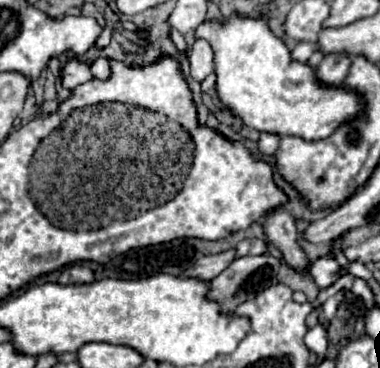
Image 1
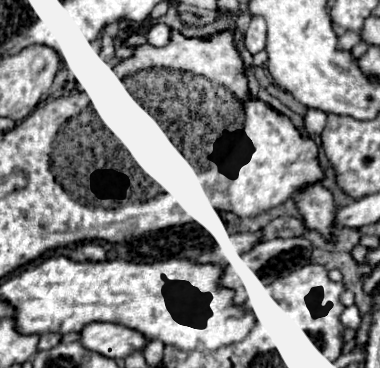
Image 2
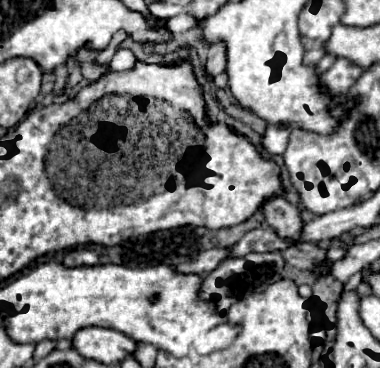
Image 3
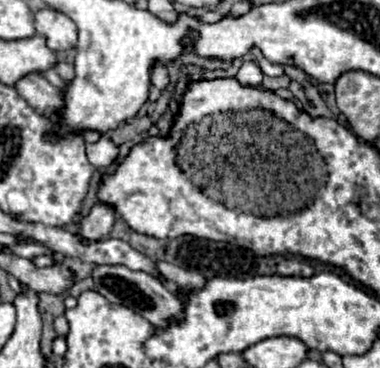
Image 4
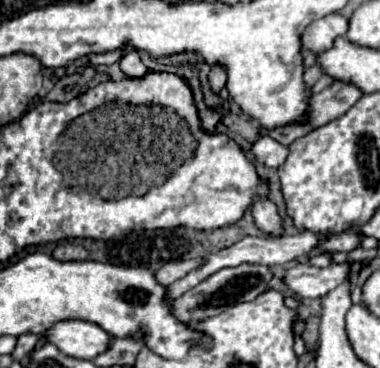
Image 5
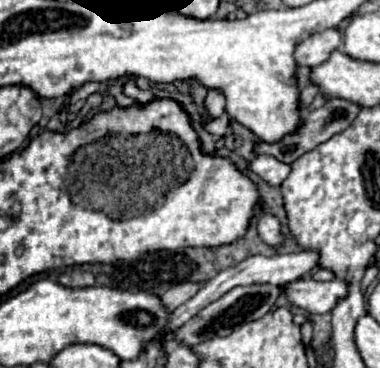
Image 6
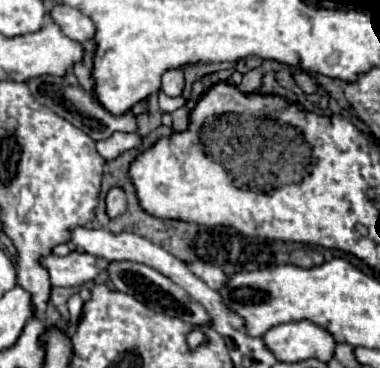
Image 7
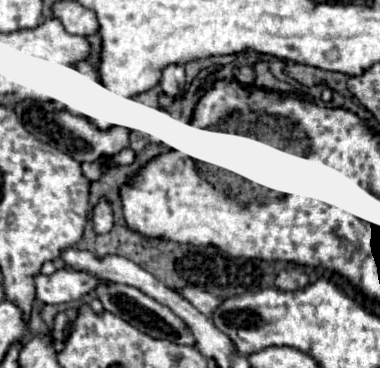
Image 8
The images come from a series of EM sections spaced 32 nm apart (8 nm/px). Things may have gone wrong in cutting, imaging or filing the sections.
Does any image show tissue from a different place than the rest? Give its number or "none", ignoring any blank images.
none

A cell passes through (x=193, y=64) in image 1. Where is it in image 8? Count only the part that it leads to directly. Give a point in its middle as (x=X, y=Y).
(x=172, y=78)

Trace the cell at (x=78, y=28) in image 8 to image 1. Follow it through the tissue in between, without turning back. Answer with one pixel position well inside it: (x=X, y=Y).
(x=305, y=22)

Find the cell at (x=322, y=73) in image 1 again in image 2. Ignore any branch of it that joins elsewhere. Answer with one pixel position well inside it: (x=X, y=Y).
(x=376, y=64)

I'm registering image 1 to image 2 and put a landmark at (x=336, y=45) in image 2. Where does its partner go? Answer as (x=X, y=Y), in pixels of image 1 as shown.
(x=288, y=61)

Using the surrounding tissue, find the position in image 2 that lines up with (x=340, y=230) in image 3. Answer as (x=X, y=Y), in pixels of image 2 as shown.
(x=369, y=217)

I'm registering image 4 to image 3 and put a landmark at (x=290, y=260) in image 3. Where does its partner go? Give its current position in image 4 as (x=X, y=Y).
(x=84, y=271)

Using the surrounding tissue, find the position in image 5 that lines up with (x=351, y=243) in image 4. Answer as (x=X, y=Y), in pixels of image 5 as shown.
(x=18, y=223)

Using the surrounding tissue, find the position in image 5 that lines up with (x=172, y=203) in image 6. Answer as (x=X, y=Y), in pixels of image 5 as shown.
(x=166, y=182)

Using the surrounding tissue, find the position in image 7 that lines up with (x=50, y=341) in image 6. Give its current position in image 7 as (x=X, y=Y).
(x=330, y=320)

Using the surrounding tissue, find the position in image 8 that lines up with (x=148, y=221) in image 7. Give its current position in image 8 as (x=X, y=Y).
(x=131, y=242)

